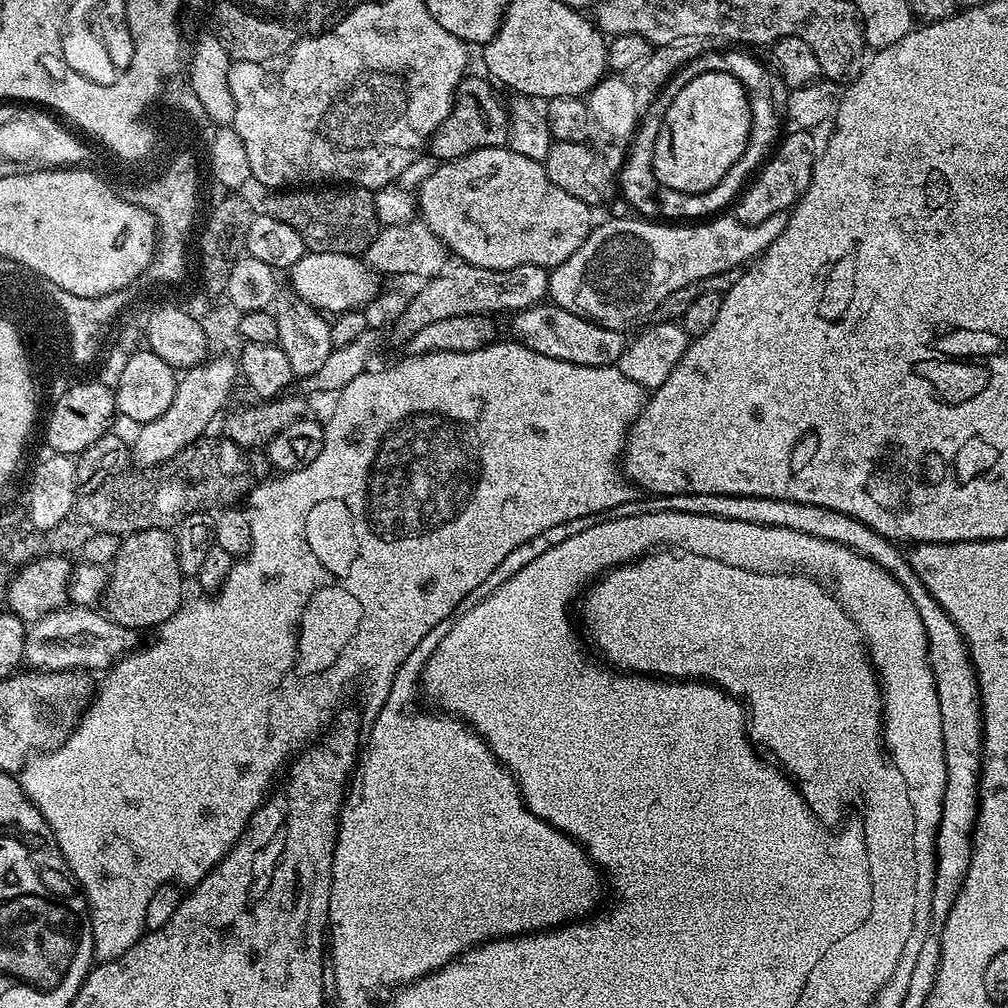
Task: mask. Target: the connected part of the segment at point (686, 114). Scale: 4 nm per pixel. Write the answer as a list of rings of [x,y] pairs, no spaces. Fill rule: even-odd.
[[[707,72],[694,78],[666,110],[654,142],[656,179],[665,188],[679,192],[710,190],[744,152],[752,131],[748,94],[725,72]]]

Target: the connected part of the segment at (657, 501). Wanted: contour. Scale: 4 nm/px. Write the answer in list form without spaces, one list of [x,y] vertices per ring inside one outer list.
[[[648,494],[645,500],[633,498],[614,506],[611,518],[634,518],[634,514],[658,514],[659,512],[685,512],[686,514],[702,514],[703,516],[717,516],[723,520],[737,520],[738,522],[754,522],[758,526],[778,526],[798,530],[802,534],[810,534],[814,538],[829,540],[841,544],[862,556],[867,556],[878,566],[889,572],[893,578],[910,594],[914,606],[918,610],[918,618],[922,618],[922,626],[926,630],[928,639],[928,661],[932,672],[936,675],[936,689],[938,690],[938,706],[942,710],[942,738],[944,739],[944,757],[946,758],[946,790],[944,791],[944,805],[940,815],[940,829],[936,835],[936,873],[932,879],[930,903],[932,905],[931,923],[942,926],[954,906],[960,887],[968,877],[968,867],[972,861],[972,834],[976,827],[976,810],[980,806],[980,762],[984,751],[984,706],[980,698],[980,682],[976,679],[976,666],[972,662],[972,654],[968,650],[968,641],[960,632],[960,627],[952,621],[950,614],[930,594],[930,590],[918,578],[911,559],[899,552],[897,545],[887,540],[882,534],[875,532],[870,526],[863,524],[858,518],[842,514],[838,510],[830,510],[826,506],[794,502],[782,498],[766,498],[765,496],[727,496],[726,494]]]

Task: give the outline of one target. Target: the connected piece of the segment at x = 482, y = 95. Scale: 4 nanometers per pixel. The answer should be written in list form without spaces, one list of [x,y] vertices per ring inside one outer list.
[[[483,75],[471,76],[461,80],[454,91],[450,114],[430,137],[430,149],[437,156],[437,161],[460,158],[476,148],[498,148],[508,141],[509,109],[505,102],[500,101],[499,94],[495,92],[497,89]]]

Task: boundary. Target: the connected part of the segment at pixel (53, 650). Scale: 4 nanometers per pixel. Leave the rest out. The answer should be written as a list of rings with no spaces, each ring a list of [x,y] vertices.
[[[69,605],[33,621],[25,631],[23,661],[31,669],[44,672],[107,670],[116,663],[122,647],[129,644],[131,629],[114,623],[93,607]]]

